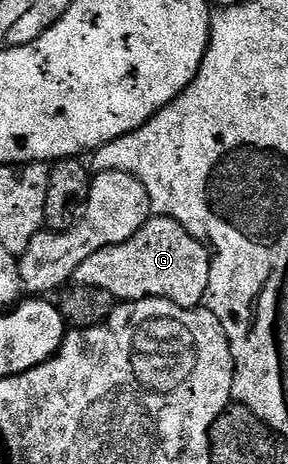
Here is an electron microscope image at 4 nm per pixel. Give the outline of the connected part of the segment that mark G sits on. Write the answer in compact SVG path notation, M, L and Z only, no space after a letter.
M155 216L133 238L85 258L77 266L73 280L76 284L109 290L119 302L165 298L182 308L198 308L207 299L211 258L207 245L193 238L185 226L164 216Z

